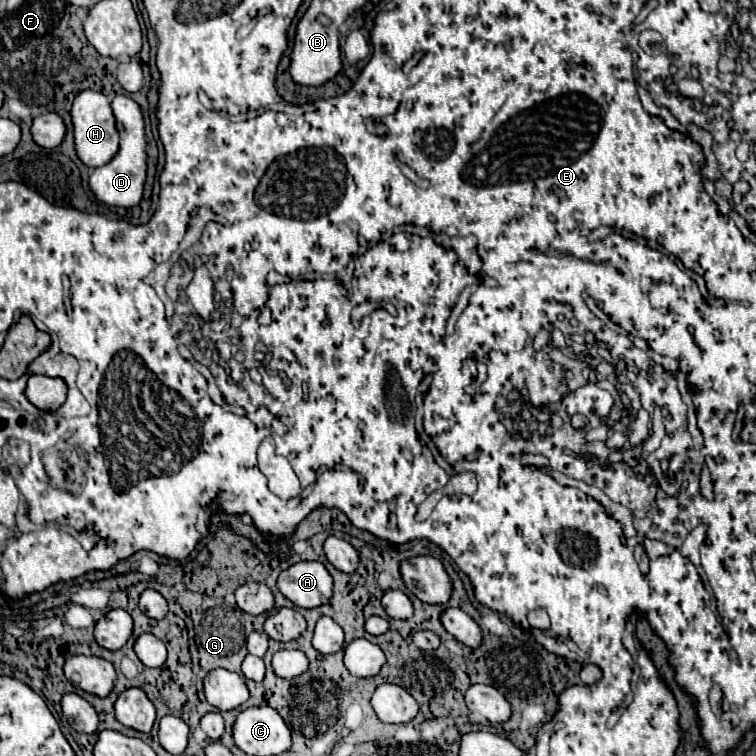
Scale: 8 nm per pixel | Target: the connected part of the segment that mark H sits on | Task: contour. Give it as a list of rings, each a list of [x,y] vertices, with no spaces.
[[[82,90],[76,94],[72,102],[70,116],[74,126],[74,146],[76,146],[78,158],[88,168],[104,166],[104,162],[110,162],[112,154],[116,154],[118,150],[118,130],[116,130],[116,122],[114,122],[114,114],[112,114],[108,98],[94,90]]]

